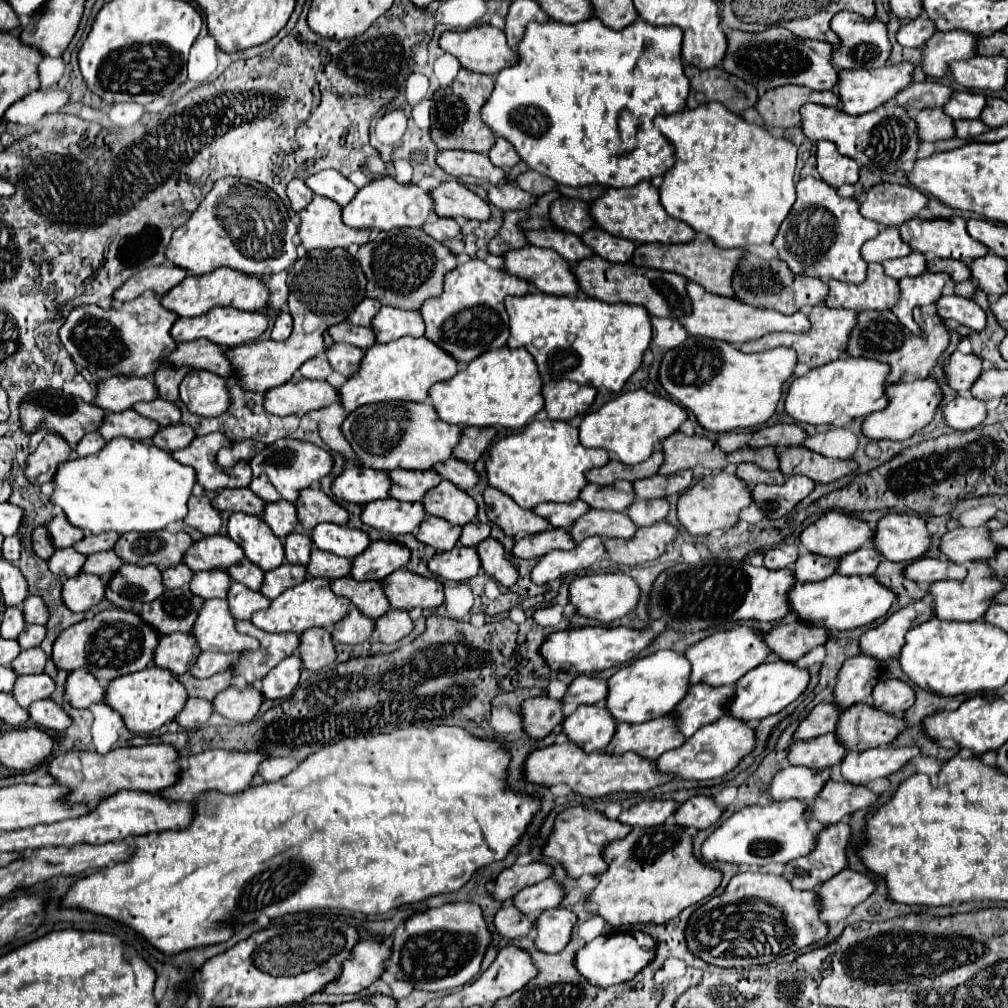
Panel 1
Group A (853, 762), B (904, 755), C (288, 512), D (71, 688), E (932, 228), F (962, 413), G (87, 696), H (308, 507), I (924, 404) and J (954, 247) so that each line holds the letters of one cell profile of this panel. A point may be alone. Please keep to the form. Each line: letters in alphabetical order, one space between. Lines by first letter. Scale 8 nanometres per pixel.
A B
C
D G
E J
F
H
I

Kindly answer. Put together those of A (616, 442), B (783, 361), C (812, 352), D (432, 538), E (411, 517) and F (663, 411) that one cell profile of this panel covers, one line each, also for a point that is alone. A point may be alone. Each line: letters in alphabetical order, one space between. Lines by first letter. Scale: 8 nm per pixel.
A F
B
C
D
E

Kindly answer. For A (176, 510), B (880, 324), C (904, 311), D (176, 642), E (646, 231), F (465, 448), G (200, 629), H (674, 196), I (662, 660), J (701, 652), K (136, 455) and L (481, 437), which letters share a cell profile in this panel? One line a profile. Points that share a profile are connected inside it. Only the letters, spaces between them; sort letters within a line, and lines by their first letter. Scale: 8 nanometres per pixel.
A K
B
C
D
E
F L
G
H
I
J

